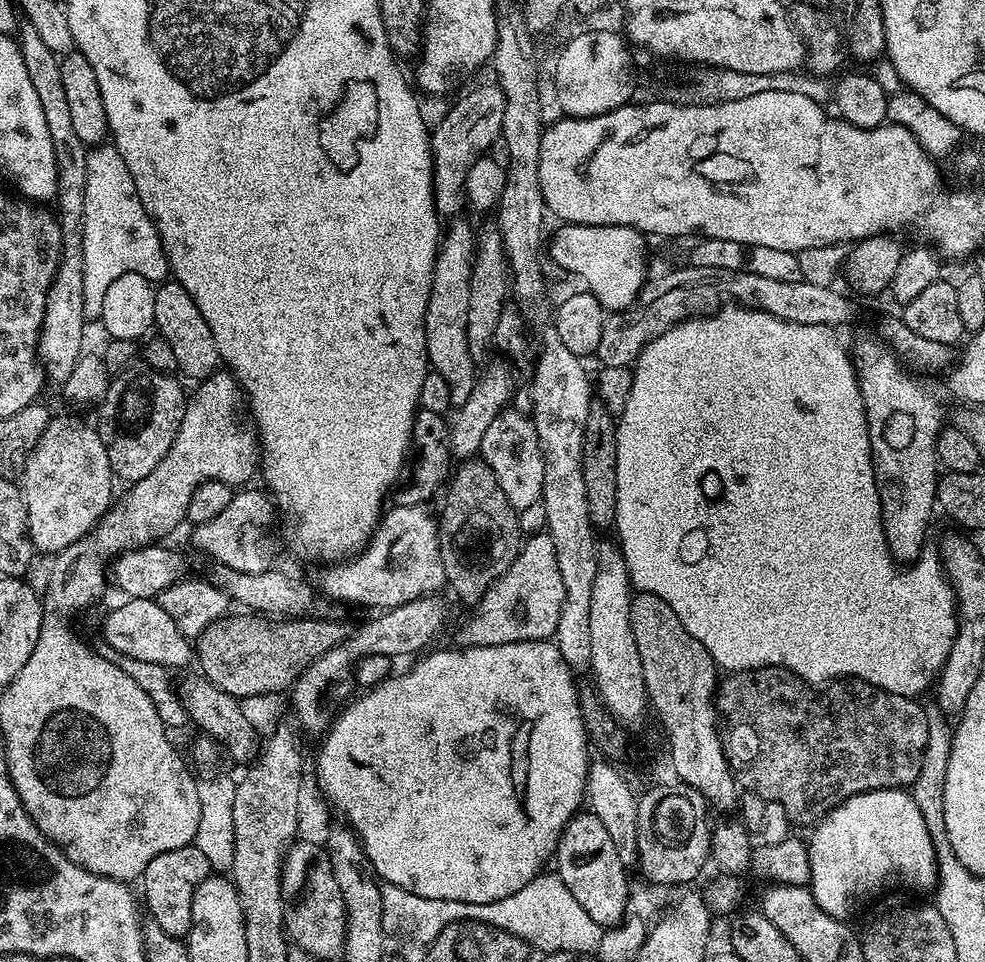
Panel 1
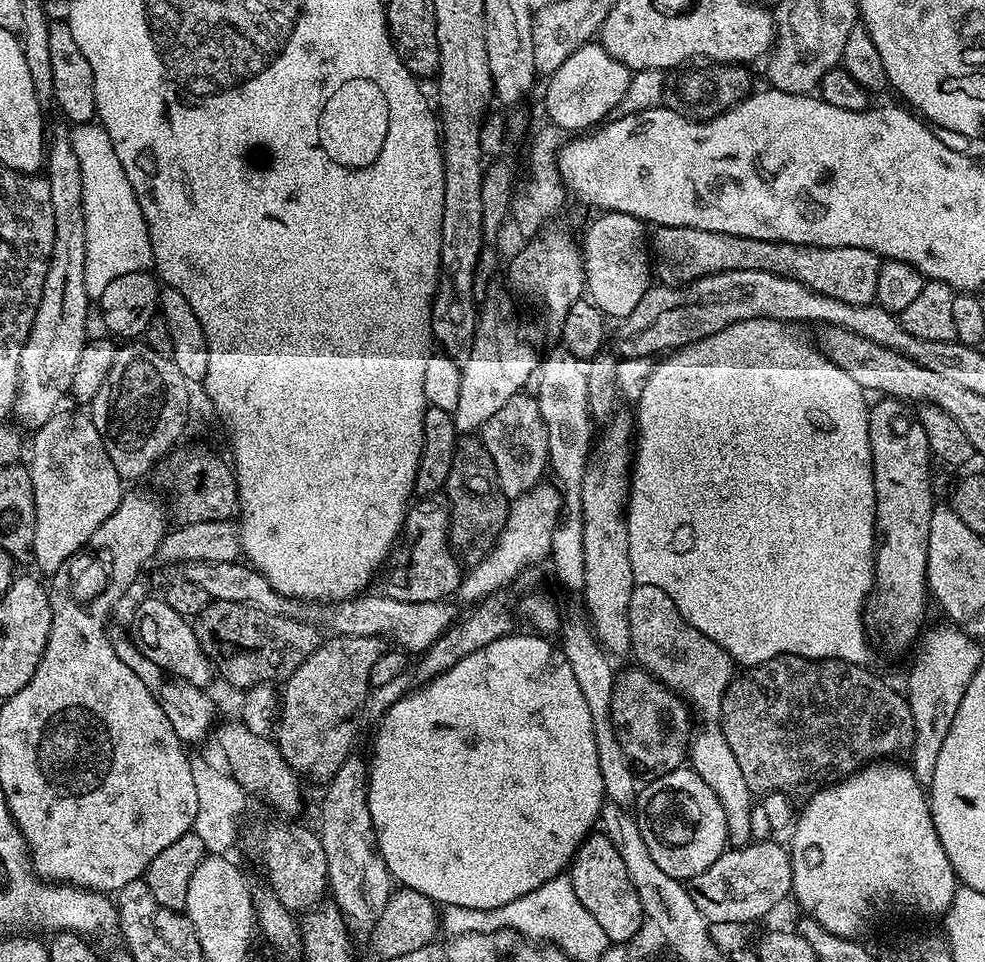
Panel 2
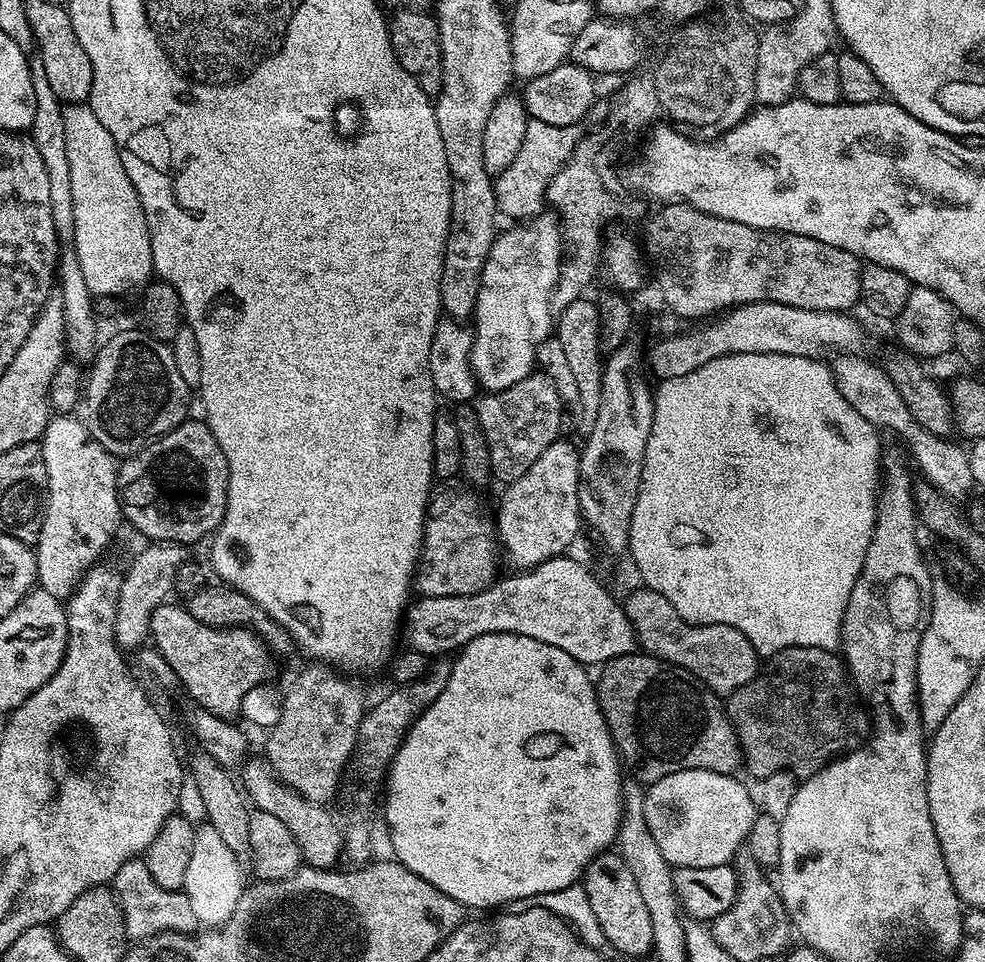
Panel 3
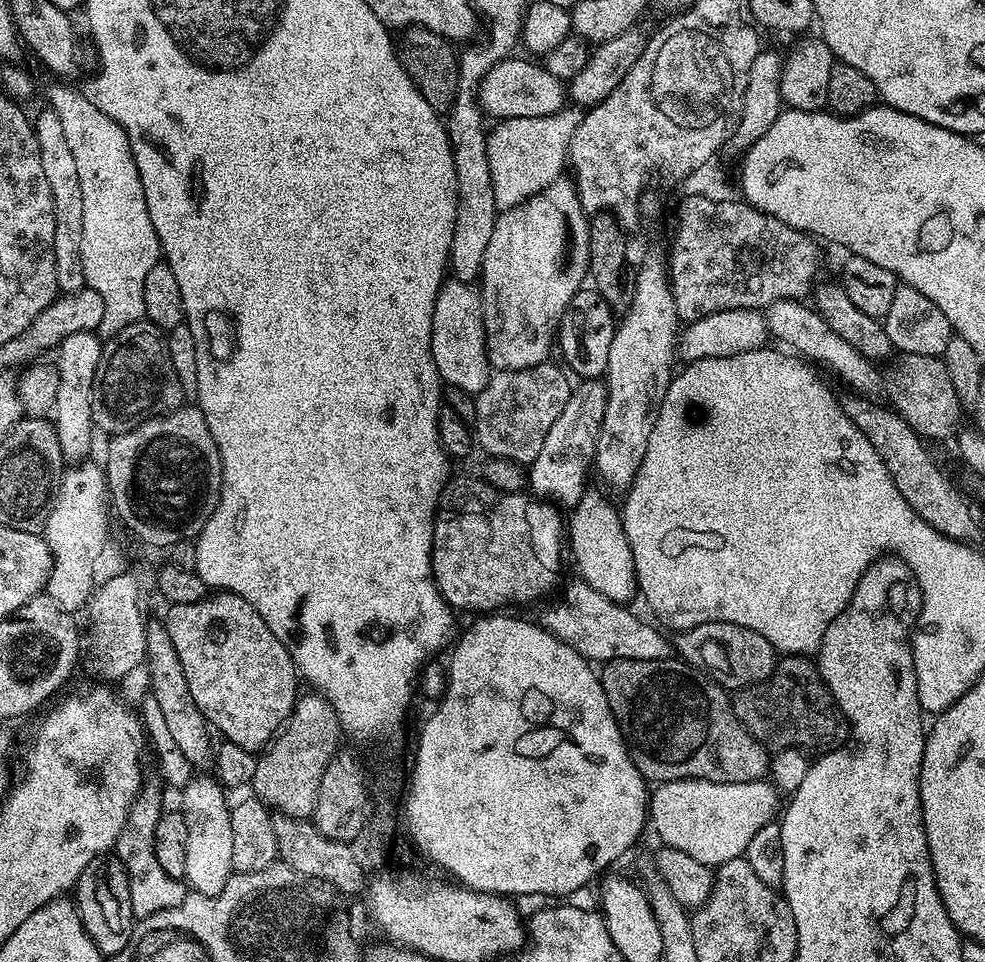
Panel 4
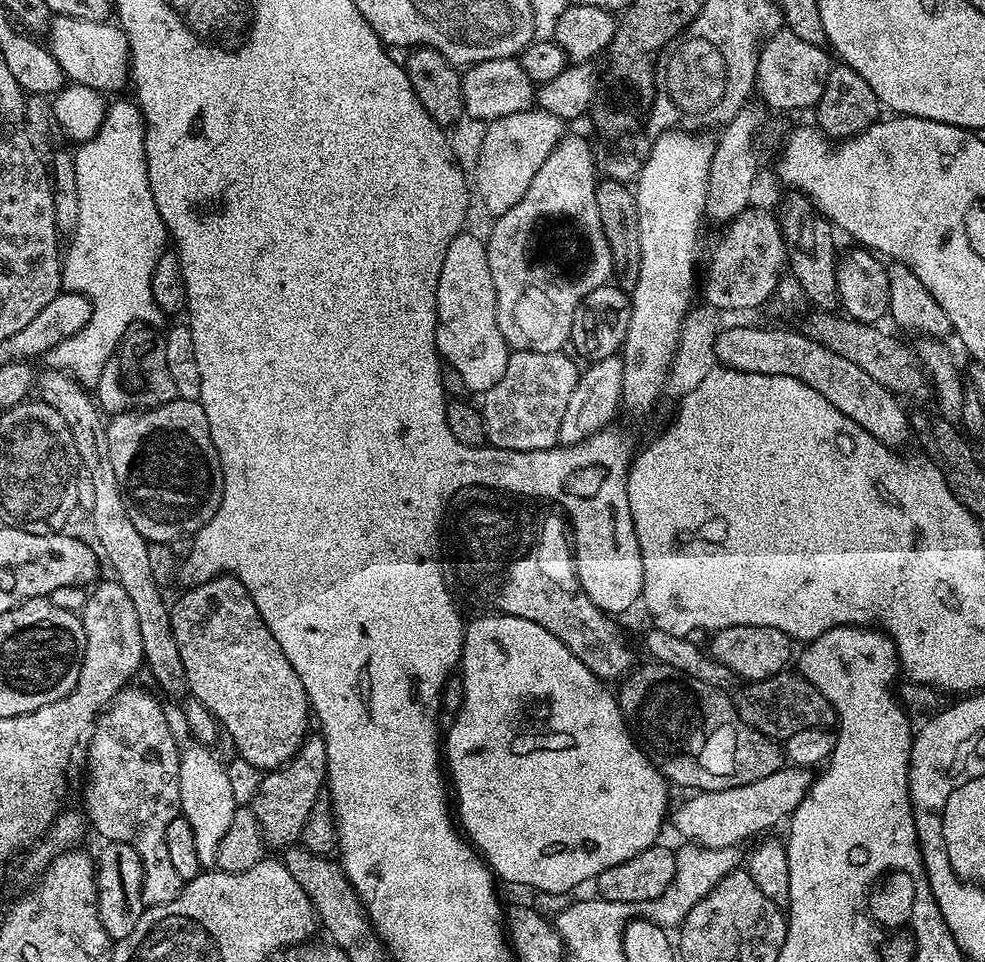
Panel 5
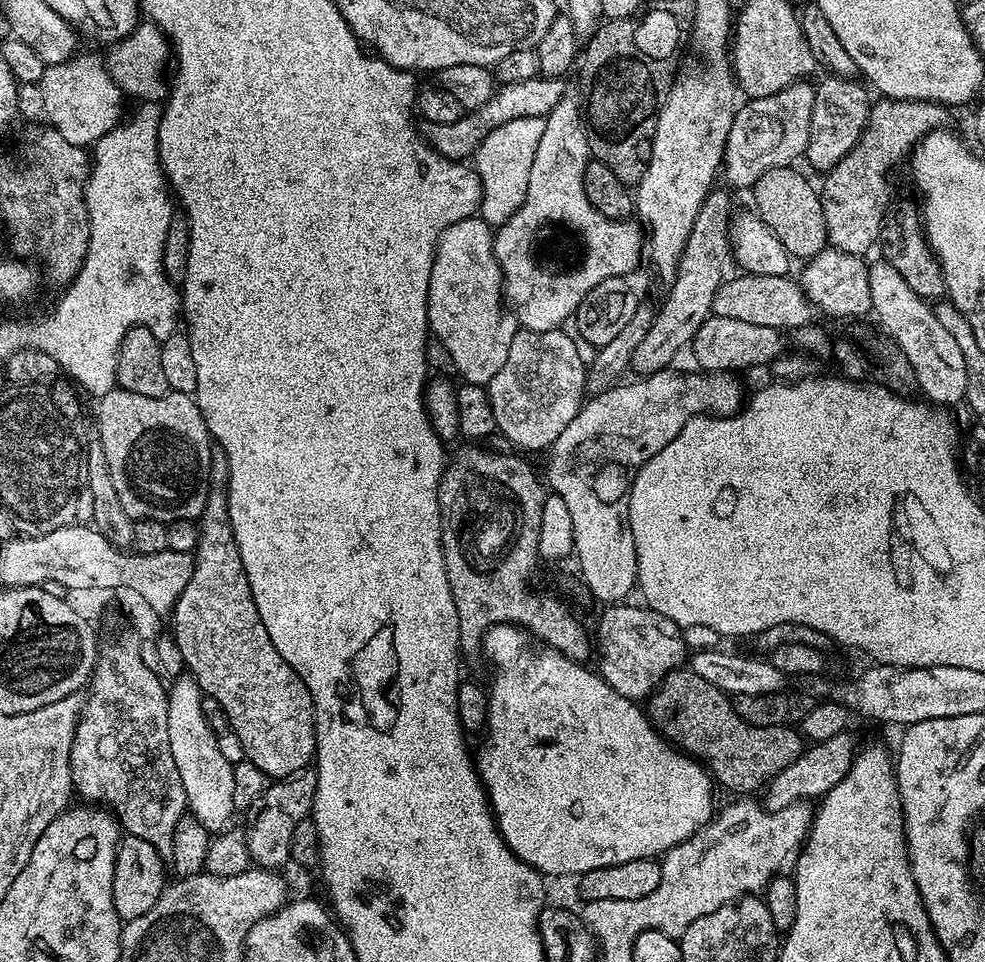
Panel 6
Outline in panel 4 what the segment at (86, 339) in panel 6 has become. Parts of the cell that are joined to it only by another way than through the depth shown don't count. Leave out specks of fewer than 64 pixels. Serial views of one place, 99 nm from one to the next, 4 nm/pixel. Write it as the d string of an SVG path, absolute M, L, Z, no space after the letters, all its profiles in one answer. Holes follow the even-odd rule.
M64 82L58 88L52 88L52 92L42 92L42 96L62 122L67 145L78 166L78 183L82 188L83 203L81 262L85 285L98 290L106 302L106 314L102 316L98 332L104 338L119 336L122 330L126 330L126 326L139 324L145 319L142 286L146 286L146 274L150 274L150 270L154 270L154 266L162 260L158 234L146 210L142 178L132 157L126 130L122 130L122 126L110 118L110 114L102 114L102 110L98 110L98 106L94 106L89 97L84 97L79 90L70 88Z

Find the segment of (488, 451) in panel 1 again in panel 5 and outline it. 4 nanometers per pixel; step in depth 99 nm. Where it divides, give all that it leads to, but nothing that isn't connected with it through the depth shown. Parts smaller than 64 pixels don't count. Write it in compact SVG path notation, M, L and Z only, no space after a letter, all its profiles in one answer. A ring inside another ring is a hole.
M513 351L509 355L506 374L498 378L498 386L482 396L484 435L491 447L523 452L557 447L562 416L582 373L576 369L577 361L564 355L563 351Z

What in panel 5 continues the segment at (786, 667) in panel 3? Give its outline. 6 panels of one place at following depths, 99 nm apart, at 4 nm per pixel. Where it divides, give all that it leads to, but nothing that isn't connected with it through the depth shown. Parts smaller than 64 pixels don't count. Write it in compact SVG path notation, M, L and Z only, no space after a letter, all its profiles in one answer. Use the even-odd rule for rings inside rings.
M785 670L773 679L744 682L731 693L737 712L744 721L759 732L773 738L787 738L798 734L798 730L818 728L825 724L835 725L838 717L828 699L810 681L795 671Z

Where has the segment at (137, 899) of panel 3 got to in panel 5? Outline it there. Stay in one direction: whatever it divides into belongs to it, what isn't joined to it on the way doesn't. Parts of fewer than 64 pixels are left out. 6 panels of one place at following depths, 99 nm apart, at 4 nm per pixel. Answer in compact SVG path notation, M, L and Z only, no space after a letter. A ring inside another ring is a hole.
M125 687L100 713L88 744L88 789L84 792L90 828L108 842L126 842L142 858L142 896L145 905L178 898L185 880L178 878L166 851L166 826L180 811L180 753L170 717L144 688Z

